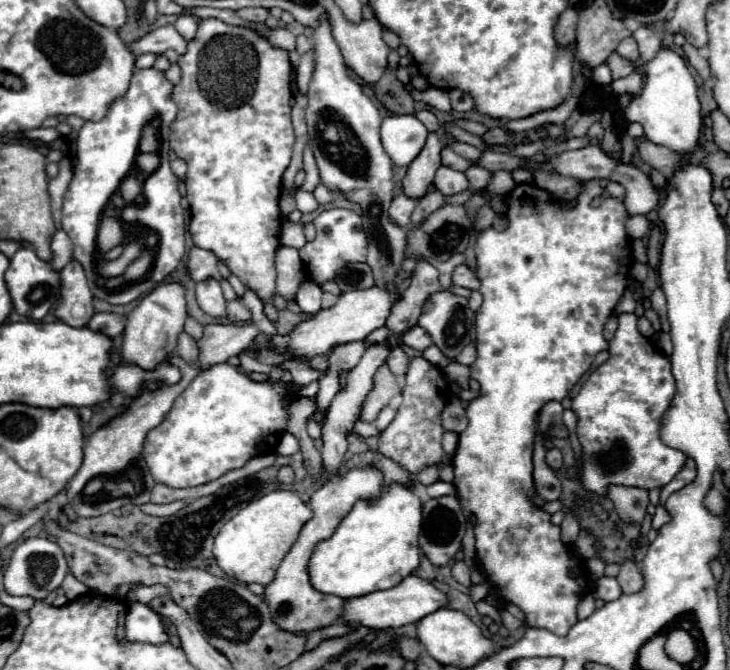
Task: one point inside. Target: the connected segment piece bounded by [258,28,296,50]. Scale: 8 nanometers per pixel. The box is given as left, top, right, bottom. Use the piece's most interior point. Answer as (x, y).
(278, 36)

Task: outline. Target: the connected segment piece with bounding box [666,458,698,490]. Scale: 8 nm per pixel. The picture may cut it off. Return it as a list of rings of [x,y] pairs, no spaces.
[[[688,458],[686,464],[684,464],[684,468],[678,472],[678,476],[676,476],[666,488],[676,488],[676,490],[680,490],[680,488],[688,486],[690,482],[694,482],[696,474],[698,474],[698,470],[696,470],[696,462],[694,462],[692,458]]]

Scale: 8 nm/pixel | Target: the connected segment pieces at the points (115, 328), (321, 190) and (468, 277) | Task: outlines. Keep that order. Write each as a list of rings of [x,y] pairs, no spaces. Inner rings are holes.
[[[102,312],[102,314],[94,314],[92,320],[88,322],[88,328],[98,330],[106,336],[120,336],[126,328],[126,316],[124,314],[112,314],[112,312]]]
[[[322,183],[315,188],[313,194],[320,205],[330,203],[335,198],[334,194]]]
[[[460,264],[454,268],[454,274],[452,274],[452,282],[456,286],[466,286],[470,290],[478,290],[480,288],[480,278],[476,276],[476,272],[466,266],[466,264]]]

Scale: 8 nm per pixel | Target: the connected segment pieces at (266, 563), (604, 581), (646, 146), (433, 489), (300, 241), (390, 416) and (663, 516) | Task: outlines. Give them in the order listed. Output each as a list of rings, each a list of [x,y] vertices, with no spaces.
[[[286,490],[268,492],[252,500],[242,508],[232,520],[228,520],[214,540],[214,556],[218,566],[236,580],[244,584],[258,582],[268,586],[274,576],[280,560],[288,554],[292,544],[298,540],[300,528],[312,518],[312,510],[294,494]]]
[[[602,576],[598,578],[596,582],[596,588],[598,588],[598,596],[604,600],[604,602],[610,602],[610,600],[616,600],[622,590],[620,590],[620,584],[616,582],[616,578],[608,578],[608,576]]]
[[[642,140],[638,144],[638,156],[650,166],[650,168],[656,168],[660,174],[664,174],[666,178],[672,176],[676,164],[678,164],[678,156],[674,152],[670,152],[668,148],[662,148],[662,146],[656,146],[648,140]]]
[[[438,480],[436,484],[426,486],[426,492],[428,492],[430,498],[440,498],[440,496],[446,496],[446,494],[456,494],[454,486],[448,484],[448,482],[442,482],[442,480]]]
[[[284,222],[282,224],[282,232],[280,232],[280,244],[300,250],[306,244],[306,238],[304,238],[304,232],[302,232],[302,224]]]
[[[386,406],[386,408],[382,408],[382,412],[378,414],[378,418],[374,420],[374,426],[382,432],[390,422],[394,420],[394,408],[390,408],[390,406]]]
[[[658,504],[656,506],[656,512],[654,512],[654,520],[652,520],[652,526],[654,528],[662,528],[664,524],[668,524],[672,518],[670,518],[670,514],[668,514],[668,510],[666,510],[666,506],[664,504]]]

